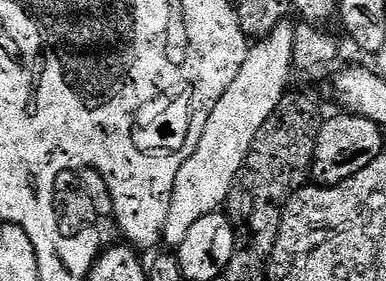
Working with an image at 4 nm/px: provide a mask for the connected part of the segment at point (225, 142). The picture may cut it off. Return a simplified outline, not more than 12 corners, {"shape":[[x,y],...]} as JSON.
{"shape":[[298,31],[249,46],[178,169],[162,236],[180,248],[227,204],[289,90]]}

